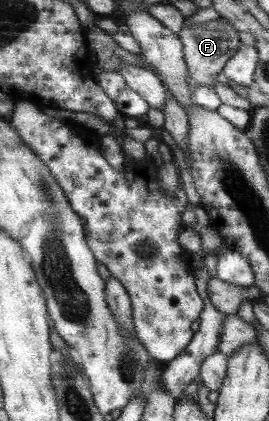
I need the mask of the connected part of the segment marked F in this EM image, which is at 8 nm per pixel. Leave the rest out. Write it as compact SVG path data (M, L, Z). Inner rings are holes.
M184 19L182 28L177 33L178 39L181 41L184 61L186 62L187 75L190 76L192 81L196 81L198 85L213 88L216 80L215 75L218 75L223 70L225 63L232 57L232 54L239 46L238 33L230 26L230 23L220 22L219 19L214 21L208 21L202 24L194 24L190 22L190 19Z

